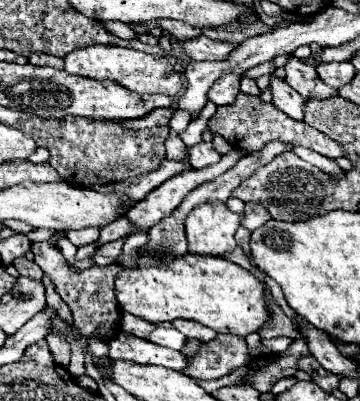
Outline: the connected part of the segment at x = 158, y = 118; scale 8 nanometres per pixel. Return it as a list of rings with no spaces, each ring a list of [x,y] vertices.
[[[158,108],[156,112],[144,116],[144,120],[130,120],[130,122],[120,122],[126,128],[152,128],[152,126],[168,126],[174,110],[172,108]]]

